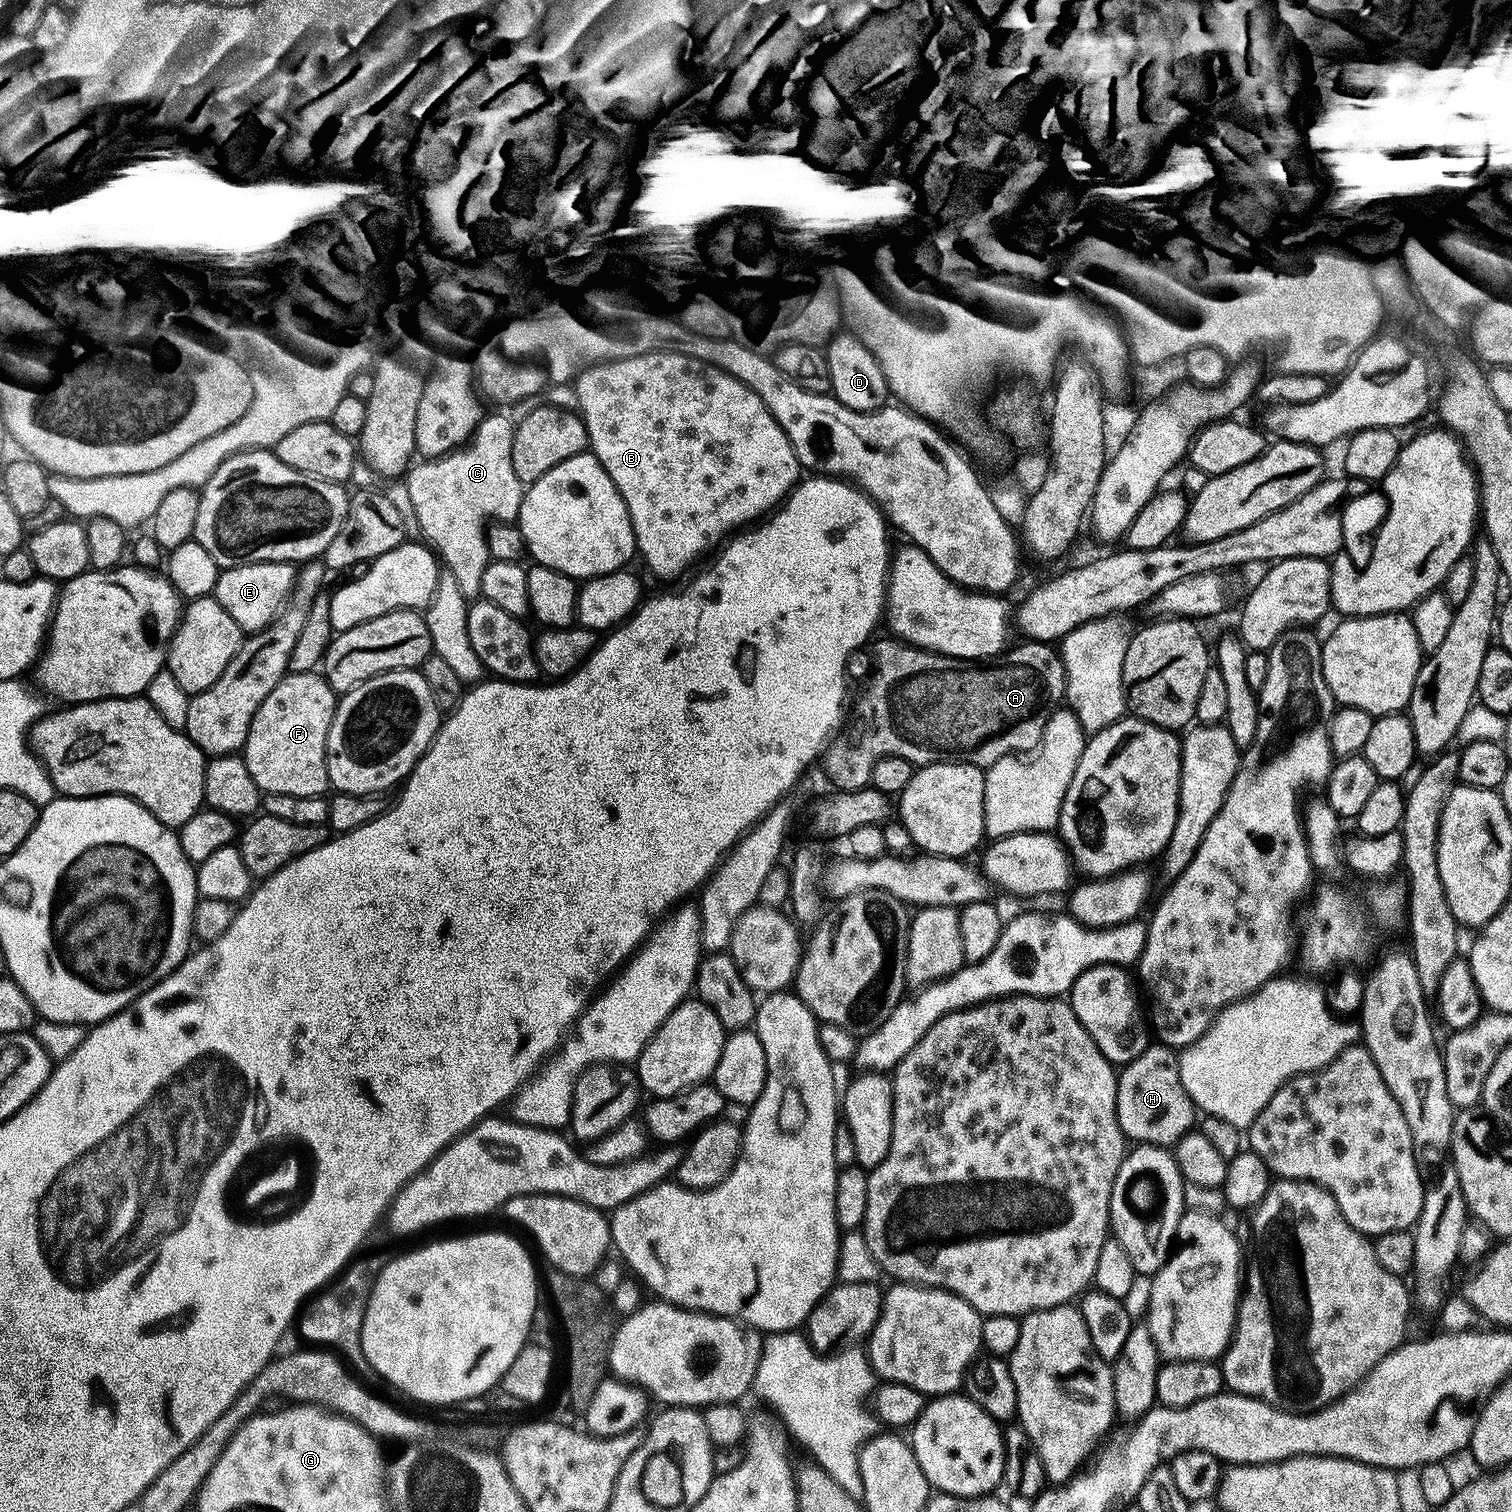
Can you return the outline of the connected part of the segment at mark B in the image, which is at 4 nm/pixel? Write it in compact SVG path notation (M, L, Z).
M651 352L645 356L635 356L629 360L614 360L607 364L598 364L584 369L574 381L576 400L580 403L579 415L584 418L584 425L588 428L588 442L591 455L602 462L606 474L618 486L626 506L630 510L630 518L636 535L636 551L639 559L648 563L648 568L660 580L676 580L699 556L708 551L719 549L733 534L755 525L772 515L789 496L792 495L797 484L801 483L802 465L790 438L778 426L774 414L766 410L766 402L754 394L738 378L730 378L730 374L710 368L707 364L698 362L689 356L679 356L669 352Z

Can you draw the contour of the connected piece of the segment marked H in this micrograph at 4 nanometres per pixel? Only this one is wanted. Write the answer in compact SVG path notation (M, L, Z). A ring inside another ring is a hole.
M1149 1045L1119 1077L1118 1120L1125 1139L1140 1146L1150 1144L1170 1150L1195 1129L1198 1109L1182 1085L1180 1057L1175 1049Z

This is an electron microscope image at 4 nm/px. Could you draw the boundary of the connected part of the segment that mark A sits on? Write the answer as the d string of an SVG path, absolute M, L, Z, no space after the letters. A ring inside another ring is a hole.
M1024 642L1021 648L1015 648L987 662L960 660L960 666L952 670L930 668L902 676L894 682L869 683L867 688L872 692L874 704L866 706L874 706L874 710L863 713L862 726L857 730L852 746L844 748L836 744L825 755L826 772L834 788L860 792L871 787L874 770L885 758L902 758L918 768L955 762L987 770L1008 756L1031 753L1044 739L1048 720L1065 703L1068 671L1064 669L1061 653L1051 643ZM878 710L888 712L890 717L883 718L878 715Z

